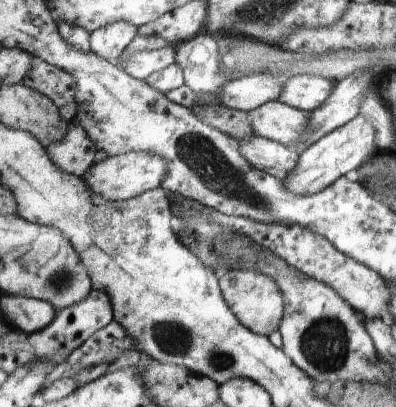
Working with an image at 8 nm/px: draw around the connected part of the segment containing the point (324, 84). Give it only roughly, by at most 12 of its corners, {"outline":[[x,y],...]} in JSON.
{"outline":[[296,73],[279,100],[311,113],[329,100],[337,82]]}

